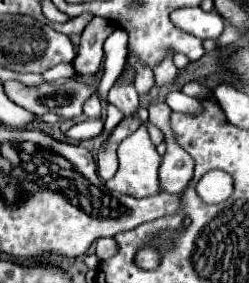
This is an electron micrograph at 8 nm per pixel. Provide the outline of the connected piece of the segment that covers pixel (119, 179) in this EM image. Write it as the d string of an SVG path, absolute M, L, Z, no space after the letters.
M141 124L137 132L127 136L119 146L119 170L107 180L109 190L117 190L135 198L151 196L159 192L157 168L161 156L157 154L145 126Z

